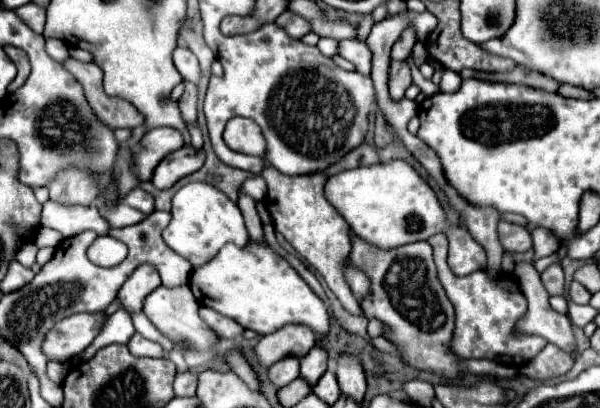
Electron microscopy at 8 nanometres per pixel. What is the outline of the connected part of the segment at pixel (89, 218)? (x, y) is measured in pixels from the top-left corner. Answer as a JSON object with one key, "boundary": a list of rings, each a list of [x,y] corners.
{"boundary":[[[51,200],[43,204],[39,226],[55,228],[65,238],[81,234],[85,230],[93,230],[99,236],[107,236],[111,230],[109,222],[99,214],[97,206],[89,206],[89,208],[65,206],[65,204],[55,204]]]}

